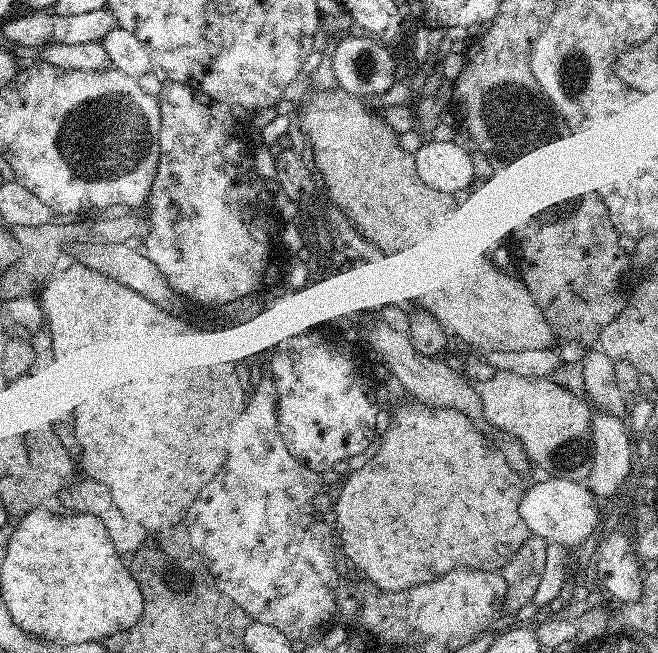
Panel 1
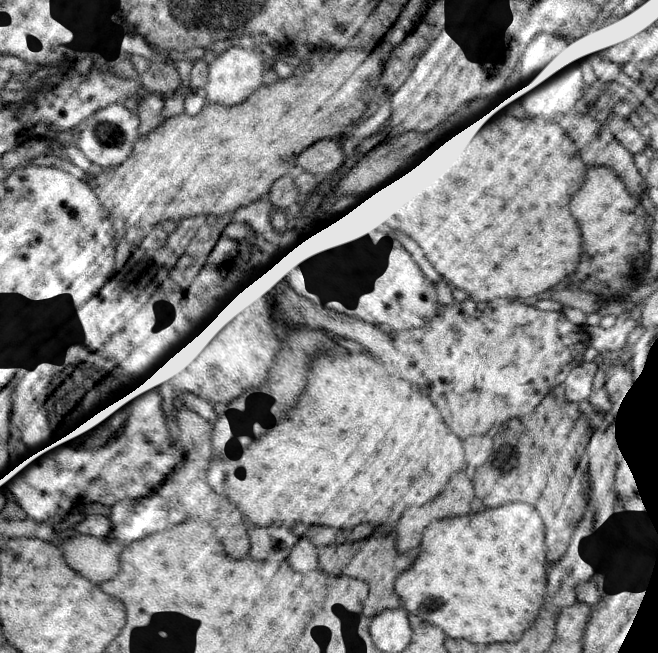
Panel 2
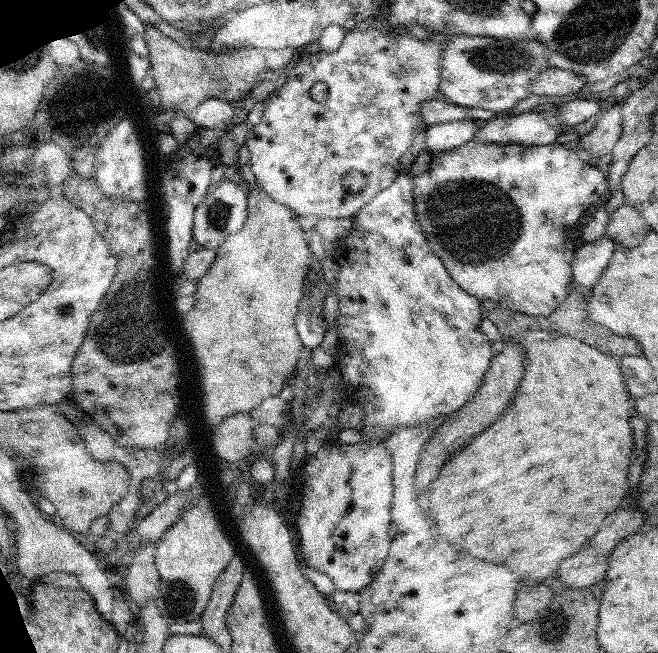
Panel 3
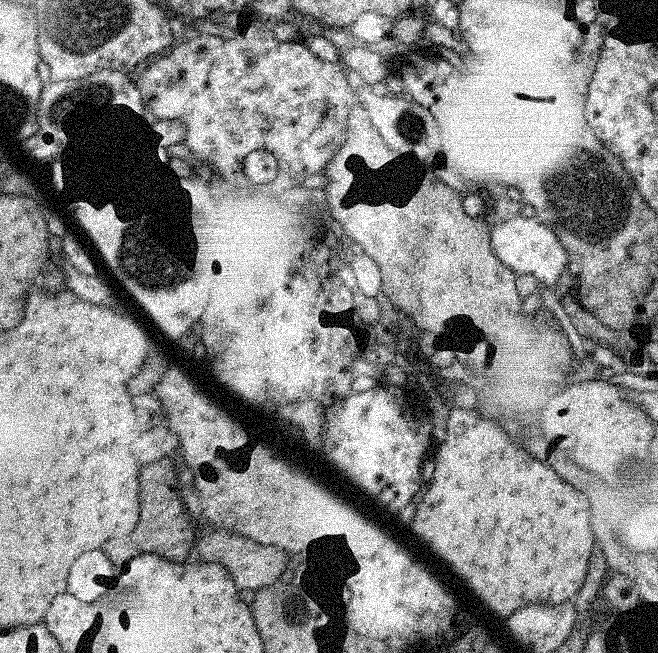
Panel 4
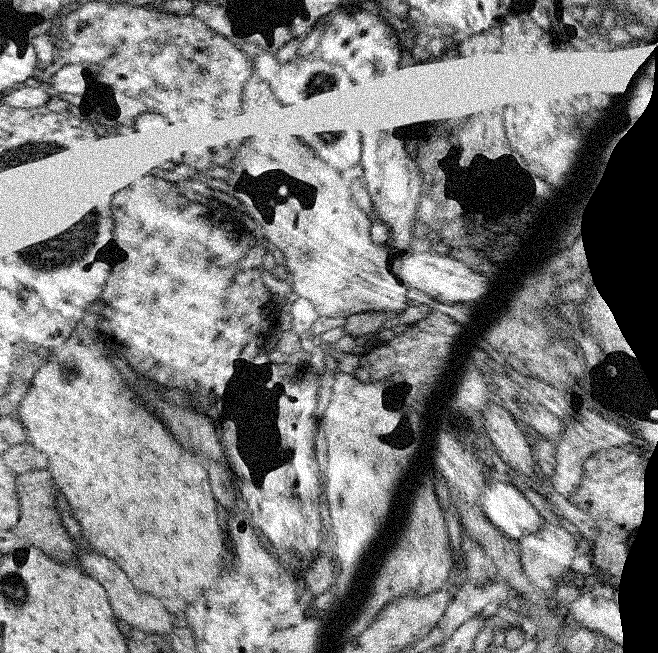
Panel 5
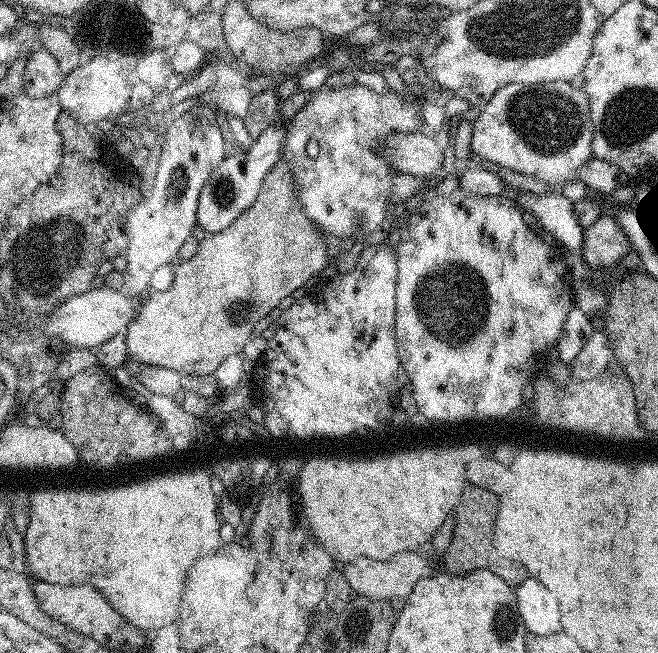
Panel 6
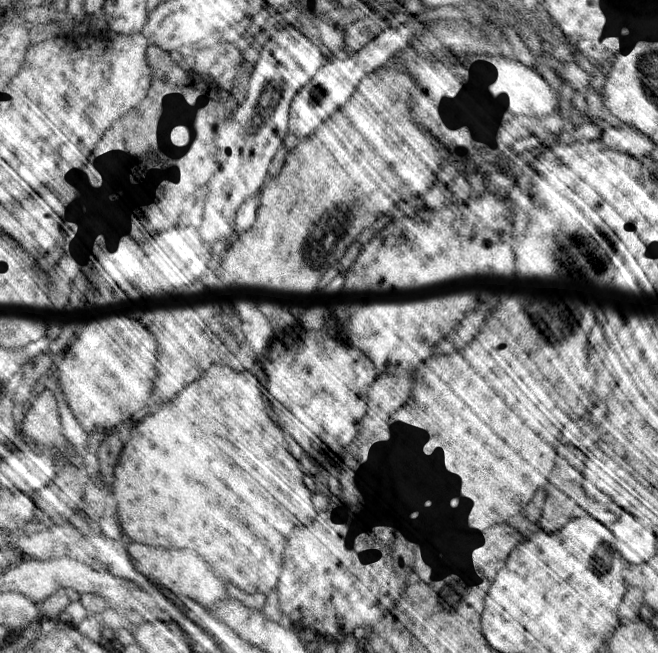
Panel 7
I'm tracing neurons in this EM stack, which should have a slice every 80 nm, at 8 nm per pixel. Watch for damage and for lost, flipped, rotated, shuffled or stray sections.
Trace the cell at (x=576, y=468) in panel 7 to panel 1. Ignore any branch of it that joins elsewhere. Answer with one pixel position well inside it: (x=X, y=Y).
(x=49, y=468)

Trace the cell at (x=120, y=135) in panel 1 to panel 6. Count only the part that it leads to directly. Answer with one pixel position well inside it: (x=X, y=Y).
(x=469, y=292)

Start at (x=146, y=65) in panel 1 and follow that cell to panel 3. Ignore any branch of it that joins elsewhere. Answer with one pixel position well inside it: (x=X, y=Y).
(x=446, y=136)

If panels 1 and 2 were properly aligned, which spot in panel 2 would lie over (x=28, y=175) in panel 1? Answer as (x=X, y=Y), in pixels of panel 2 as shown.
(x=107, y=491)

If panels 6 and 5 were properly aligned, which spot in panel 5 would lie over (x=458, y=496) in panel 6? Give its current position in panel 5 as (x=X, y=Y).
(x=59, y=484)

